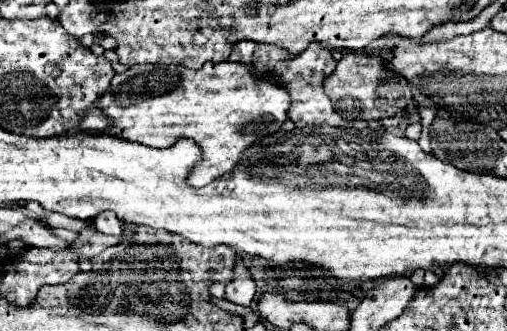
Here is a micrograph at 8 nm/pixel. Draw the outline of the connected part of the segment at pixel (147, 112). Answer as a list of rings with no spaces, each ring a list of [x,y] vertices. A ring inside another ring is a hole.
[[[205,63],[205,67],[193,71],[179,65],[133,65],[125,73],[113,77],[109,91],[99,99],[99,107],[105,115],[115,119],[105,133],[123,135],[123,139],[137,141],[149,147],[169,147],[179,137],[191,137],[203,149],[201,161],[189,175],[191,187],[205,187],[217,177],[231,175],[233,167],[239,163],[241,155],[257,139],[281,131],[291,107],[291,97],[285,85],[279,83],[273,71],[257,73],[253,63]]]

